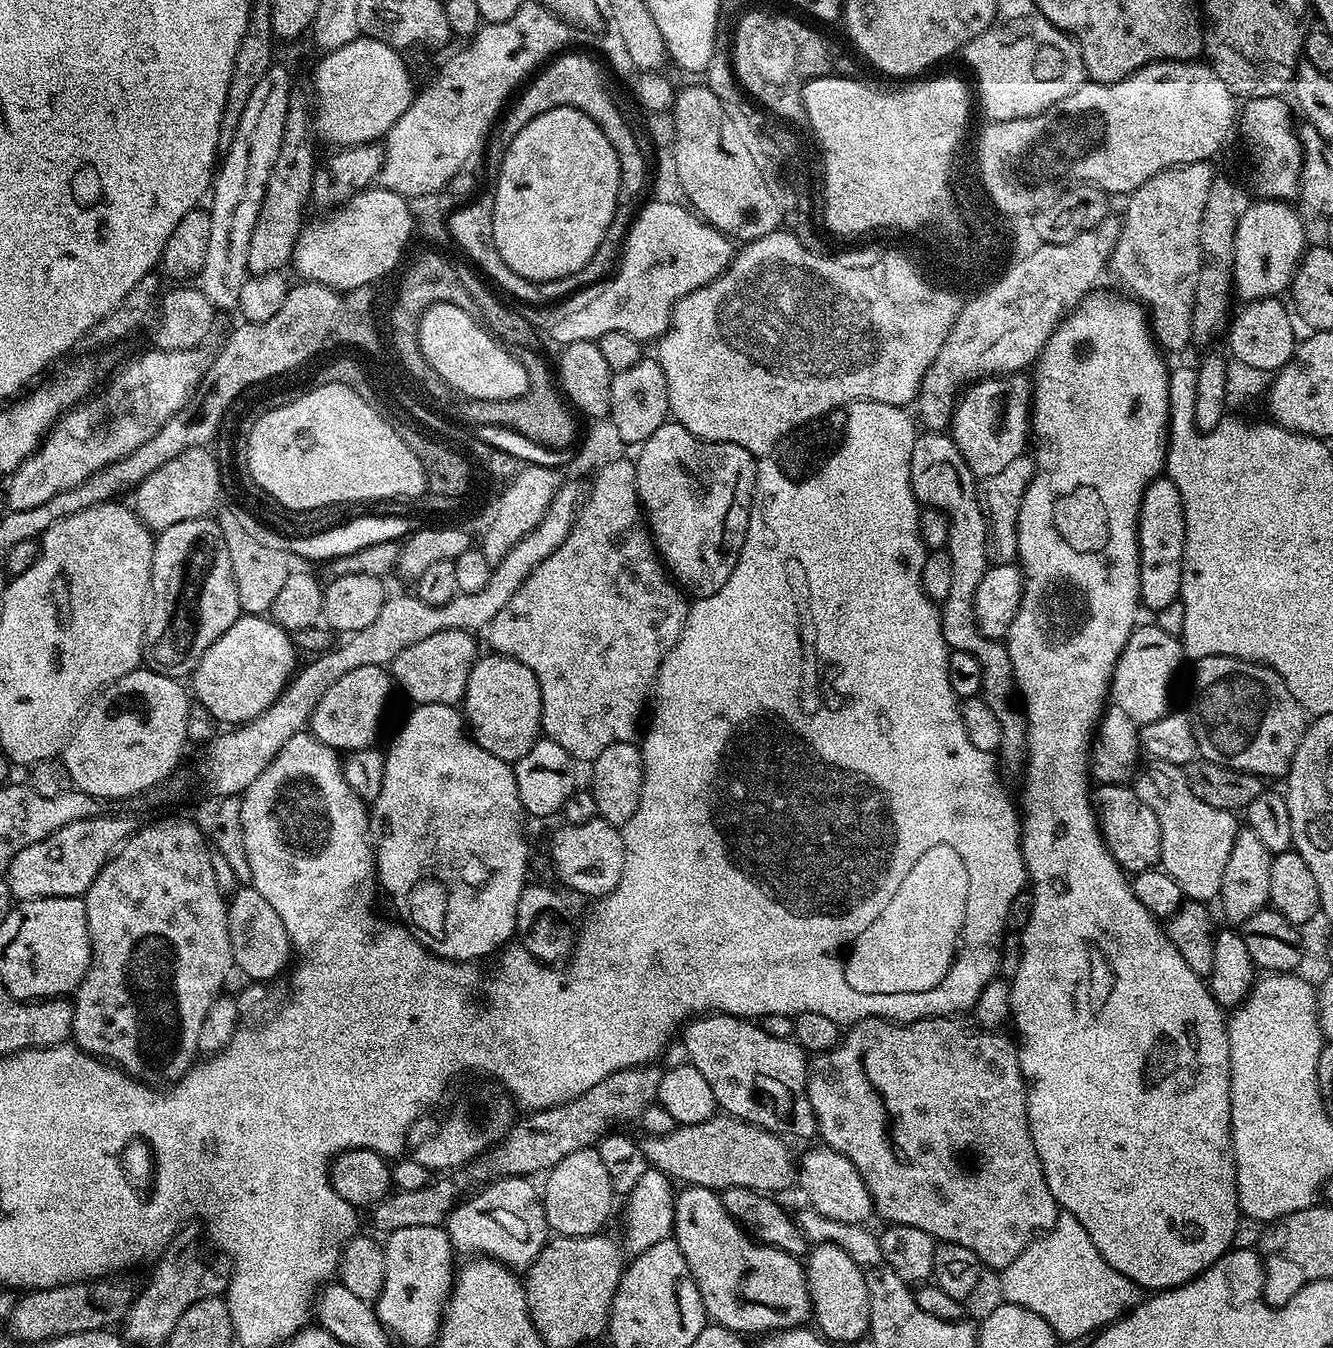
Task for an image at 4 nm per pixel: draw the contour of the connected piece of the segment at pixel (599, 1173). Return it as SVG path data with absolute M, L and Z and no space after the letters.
M595 1147L575 1150L556 1166L546 1173L548 1181L542 1184L542 1199L544 1202L544 1213L548 1219L549 1229L561 1236L594 1236L601 1231L600 1228L608 1220L612 1212L612 1200L614 1193L610 1186L610 1174L606 1174L606 1165L602 1162L599 1151Z

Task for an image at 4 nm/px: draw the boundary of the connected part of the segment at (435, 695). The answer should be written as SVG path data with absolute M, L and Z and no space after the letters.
M444 630L430 634L430 638L422 638L422 642L414 642L414 646L406 646L406 650L393 658L390 665L395 687L399 691L401 688L416 704L459 705L478 659L476 639L471 632Z

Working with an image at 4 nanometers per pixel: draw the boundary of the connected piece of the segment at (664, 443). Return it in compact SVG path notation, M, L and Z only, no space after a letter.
M666 422L662 426L658 426L658 430L654 430L654 434L650 434L650 438L646 438L644 443L639 445L638 452L640 452L640 457L635 457L634 460L636 466L636 493L640 496L640 506L646 517L652 542L656 545L656 551L661 561L666 565L677 585L685 593L691 594L693 592L693 597L709 596L718 590L722 590L722 586L726 586L726 578L730 578L730 574L738 562L738 554L742 550L746 538L752 493L756 491L757 457L753 456L751 452L742 450L742 446L719 444L713 440L700 440L694 434L690 434L690 430L686 430L682 425L675 422Z

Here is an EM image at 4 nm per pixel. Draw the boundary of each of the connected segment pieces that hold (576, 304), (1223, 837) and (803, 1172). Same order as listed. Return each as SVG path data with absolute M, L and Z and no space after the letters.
M652 200L641 212L637 211L628 229L628 238L614 275L579 288L567 300L558 300L555 304L547 305L546 310L537 311L540 313L534 317L535 327L541 333L544 331L557 346L587 340L599 342L602 334L610 334L610 330L622 330L622 334L630 334L641 342L659 341L672 320L672 307L686 294L714 282L714 278L718 278L732 265L734 255L734 244L729 237L711 224L705 224L691 207L680 204L672 200Z
M1153 759L1145 763L1135 777L1134 787L1138 798L1142 798L1142 802L1154 810L1160 823L1160 864L1163 871L1178 882L1189 901L1215 901L1220 894L1222 874L1226 870L1226 861L1230 859L1230 850L1234 850L1237 817L1226 810L1206 806L1206 802L1202 802L1202 798L1190 790L1184 768L1170 762Z
M827 1146L819 1147L810 1149L804 1156L804 1165L802 1162L798 1168L798 1184L804 1187L808 1195L807 1203L818 1214L834 1222L867 1225L867 1220L874 1216L874 1201L862 1174L858 1174L850 1158Z

